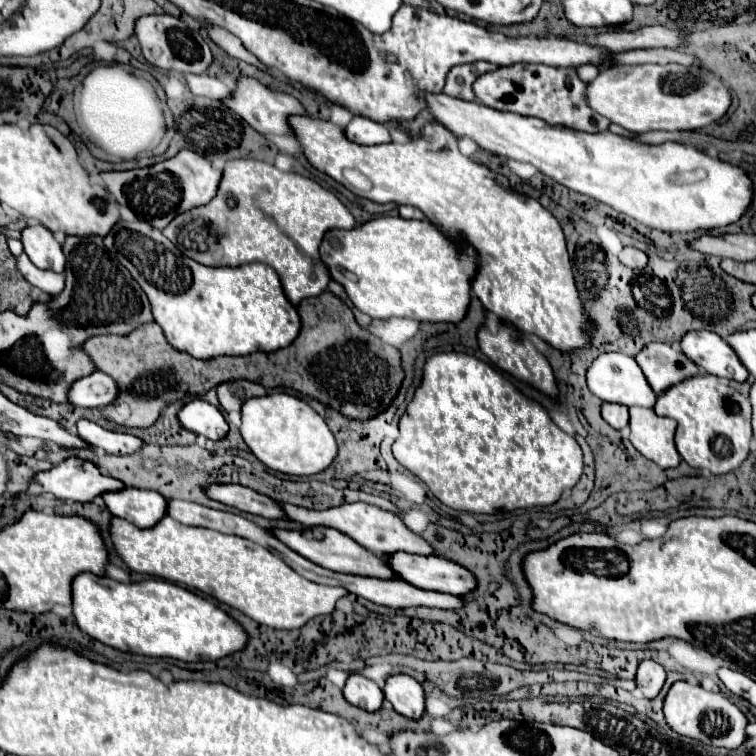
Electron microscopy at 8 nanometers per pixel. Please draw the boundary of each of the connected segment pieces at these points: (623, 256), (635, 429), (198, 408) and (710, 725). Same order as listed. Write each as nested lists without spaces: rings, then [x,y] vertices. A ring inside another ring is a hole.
[[[624,248],[620,254],[618,254],[620,262],[630,266],[630,268],[644,268],[648,264],[648,256],[638,250],[638,248]]]
[[[630,408],[630,442],[634,448],[656,462],[660,468],[674,468],[680,464],[680,454],[674,446],[676,420],[658,416],[654,408]]]
[[[192,400],[180,412],[182,426],[194,434],[202,434],[210,440],[220,440],[228,434],[228,422],[222,412],[206,400]]]
[[[674,682],[664,700],[664,718],[672,730],[688,738],[696,738],[710,746],[738,748],[746,740],[746,716],[724,696],[706,692],[702,686],[692,686],[688,682]]]

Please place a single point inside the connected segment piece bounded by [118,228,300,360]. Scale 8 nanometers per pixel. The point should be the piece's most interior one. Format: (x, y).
(236, 311)

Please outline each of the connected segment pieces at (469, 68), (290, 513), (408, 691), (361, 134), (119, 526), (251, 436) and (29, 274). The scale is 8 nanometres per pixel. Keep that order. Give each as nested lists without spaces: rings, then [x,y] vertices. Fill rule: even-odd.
[[[472,62],[472,64],[462,64],[462,66],[454,66],[448,72],[446,78],[446,86],[444,86],[444,94],[454,96],[454,98],[466,98],[466,100],[474,100],[474,92],[472,92],[472,84],[474,80],[484,74],[484,72],[492,72],[500,66],[492,64],[492,62]]]
[[[280,502],[280,508],[284,510],[284,514],[290,520],[300,522],[304,528],[310,528],[310,526],[336,528],[336,530],[344,532],[346,536],[350,536],[352,540],[360,542],[360,546],[364,546],[366,550],[372,550],[374,554],[384,556],[384,554],[392,554],[398,550],[404,550],[410,554],[432,554],[432,548],[428,546],[428,542],[422,542],[420,536],[410,532],[396,514],[380,510],[380,508],[366,504],[366,502],[354,502],[354,504],[344,504],[344,506],[336,506],[336,508],[326,508],[326,510],[308,510],[302,506]]]
[[[390,676],[384,686],[384,696],[392,708],[406,718],[420,718],[424,712],[424,690],[412,676]]]
[[[354,116],[352,122],[344,128],[344,134],[348,140],[356,142],[356,144],[384,144],[390,142],[390,134],[388,128],[384,124],[378,124],[374,120],[362,118],[362,116]]]
[[[112,516],[110,538],[116,554],[130,570],[202,592],[270,628],[300,628],[314,616],[330,614],[336,600],[348,594],[344,588],[314,584],[294,574],[292,568],[260,544],[240,536],[220,534],[210,528],[184,526],[170,516],[164,516],[156,526],[146,530],[128,524],[124,518]]]
[[[286,392],[246,400],[242,406],[240,432],[244,442],[250,446],[250,450],[256,454],[260,462],[264,462],[268,468],[276,472],[290,476],[318,474],[326,470],[338,454],[336,438],[330,432],[324,418],[304,400]]]
[[[22,252],[18,258],[18,270],[22,272],[22,276],[36,288],[48,292],[48,294],[60,294],[65,287],[64,274],[52,272],[52,270],[42,270],[38,266],[34,266],[30,262],[30,258]]]

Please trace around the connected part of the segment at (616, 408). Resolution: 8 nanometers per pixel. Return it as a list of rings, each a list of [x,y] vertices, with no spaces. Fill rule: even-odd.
[[[602,404],[602,418],[616,430],[628,426],[628,408],[622,404]]]

